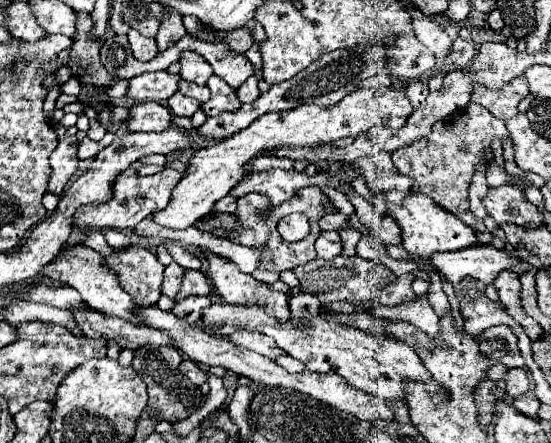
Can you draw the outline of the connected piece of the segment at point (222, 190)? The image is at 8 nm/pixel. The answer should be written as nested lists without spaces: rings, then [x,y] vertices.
[[[382,87],[382,89],[358,89],[348,93],[342,101],[338,101],[334,107],[320,107],[320,105],[302,105],[290,111],[274,111],[258,117],[250,127],[234,133],[232,137],[198,149],[186,171],[184,177],[178,181],[178,185],[172,189],[170,203],[154,211],[150,219],[160,223],[162,227],[168,229],[186,229],[190,227],[196,219],[206,215],[212,205],[228,195],[228,191],[242,179],[244,175],[244,163],[248,163],[252,157],[274,149],[274,147],[300,147],[300,145],[312,145],[320,141],[338,141],[340,137],[358,137],[360,133],[378,127],[378,125],[388,125],[392,129],[398,129],[400,125],[406,123],[408,115],[412,113],[412,103],[406,95],[404,89],[392,89],[392,87]]]

